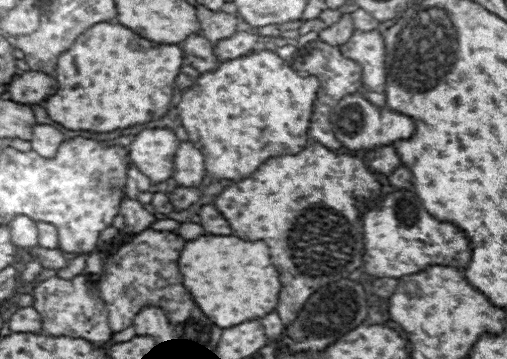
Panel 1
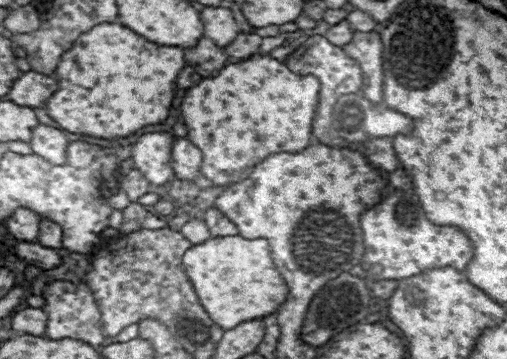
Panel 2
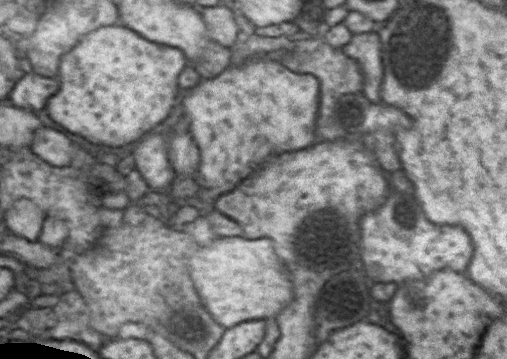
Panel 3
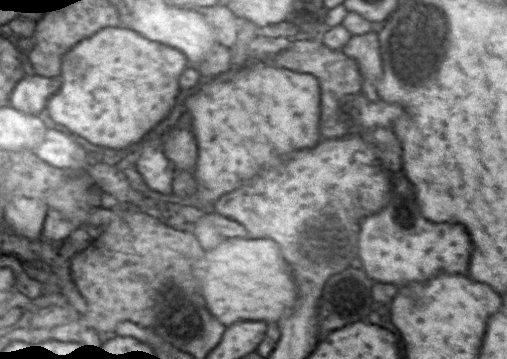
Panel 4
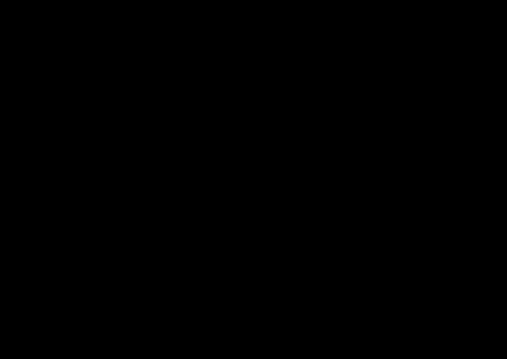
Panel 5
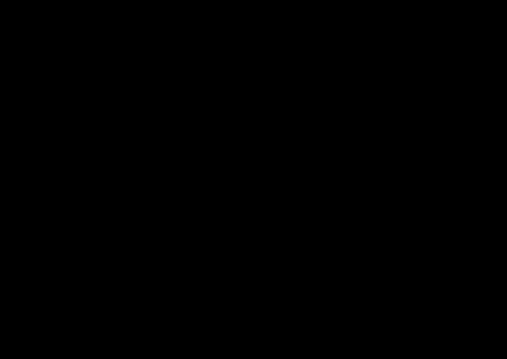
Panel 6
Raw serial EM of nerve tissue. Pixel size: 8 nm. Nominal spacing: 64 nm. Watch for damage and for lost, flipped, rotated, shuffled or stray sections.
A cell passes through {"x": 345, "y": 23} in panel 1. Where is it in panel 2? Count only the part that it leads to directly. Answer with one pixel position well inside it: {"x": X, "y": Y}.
{"x": 339, "y": 35}

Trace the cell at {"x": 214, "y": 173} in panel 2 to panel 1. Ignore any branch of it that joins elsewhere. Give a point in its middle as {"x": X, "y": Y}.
{"x": 255, "y": 108}

